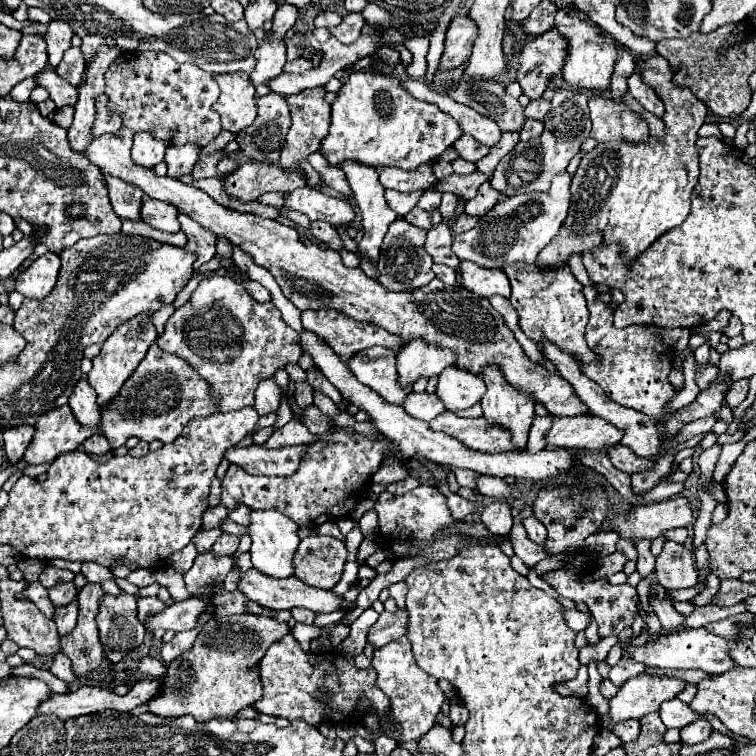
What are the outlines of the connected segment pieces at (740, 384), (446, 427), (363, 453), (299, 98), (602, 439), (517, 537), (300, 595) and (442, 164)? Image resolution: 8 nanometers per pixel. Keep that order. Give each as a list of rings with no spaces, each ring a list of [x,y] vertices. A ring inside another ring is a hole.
[[[738,379],[732,383],[730,387],[730,393],[726,395],[726,401],[728,401],[728,407],[734,409],[738,403],[742,403],[746,399],[746,393],[748,393],[748,379]]]
[[[444,411],[430,421],[430,427],[432,431],[442,431],[458,439],[460,443],[464,443],[468,449],[474,451],[482,451],[482,453],[512,451],[512,441],[508,431],[488,423],[484,417],[464,419],[452,411]]]
[[[330,431],[322,435],[318,443],[312,443],[308,447],[298,471],[292,477],[252,477],[244,469],[230,465],[222,479],[222,505],[228,511],[234,511],[238,503],[244,503],[252,511],[276,509],[300,527],[318,527],[336,517],[344,517],[354,509],[356,501],[366,491],[370,477],[378,471],[380,463],[388,455],[404,461],[398,455],[396,445],[386,437],[380,437],[376,441],[364,435],[350,437],[342,431]]]
[[[314,87],[308,91],[300,91],[296,95],[288,95],[288,107],[292,115],[292,127],[286,136],[286,140],[280,153],[280,167],[284,171],[288,169],[300,169],[300,163],[308,159],[314,151],[318,151],[320,141],[328,135],[328,125],[330,125],[330,103],[324,101],[326,89],[324,87]]]
[[[574,415],[574,417],[556,417],[550,431],[546,433],[546,445],[562,447],[562,449],[588,449],[592,453],[606,451],[606,447],[612,447],[620,443],[622,433],[608,421],[594,417],[594,415]]]
[[[514,525],[512,531],[510,531],[510,541],[512,541],[512,547],[514,547],[514,553],[528,565],[536,565],[538,561],[546,559],[546,551],[542,545],[536,545],[528,539],[526,531],[524,531],[524,525]]]
[[[234,567],[240,573],[240,581],[238,581],[238,589],[252,601],[256,601],[262,607],[270,607],[270,609],[294,609],[294,607],[306,607],[314,613],[330,613],[338,607],[342,607],[342,597],[332,595],[332,591],[328,589],[318,589],[318,587],[308,587],[306,583],[300,583],[298,577],[288,577],[288,579],[272,579],[268,575],[260,575],[260,571],[256,569],[248,569],[242,571],[238,567]]]
[[[441,158],[436,160],[433,164],[433,171],[437,180],[442,180],[454,173],[451,163],[448,163]]]

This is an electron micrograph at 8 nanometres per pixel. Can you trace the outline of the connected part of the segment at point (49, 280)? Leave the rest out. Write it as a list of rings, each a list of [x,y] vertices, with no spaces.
[[[56,253],[40,255],[16,277],[16,291],[26,299],[44,299],[56,285],[60,273],[60,257]]]

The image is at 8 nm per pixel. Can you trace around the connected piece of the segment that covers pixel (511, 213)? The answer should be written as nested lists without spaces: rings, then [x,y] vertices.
[[[568,173],[554,177],[550,191],[514,195],[498,201],[486,215],[482,215],[474,229],[460,235],[464,241],[464,257],[490,269],[502,269],[506,263],[534,263],[538,253],[558,235],[570,205]]]

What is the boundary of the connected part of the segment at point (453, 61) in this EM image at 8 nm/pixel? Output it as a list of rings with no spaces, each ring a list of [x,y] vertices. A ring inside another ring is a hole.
[[[466,15],[455,18],[446,31],[440,71],[452,71],[458,67],[466,67],[468,55],[472,53],[477,36],[478,27],[472,19]]]

